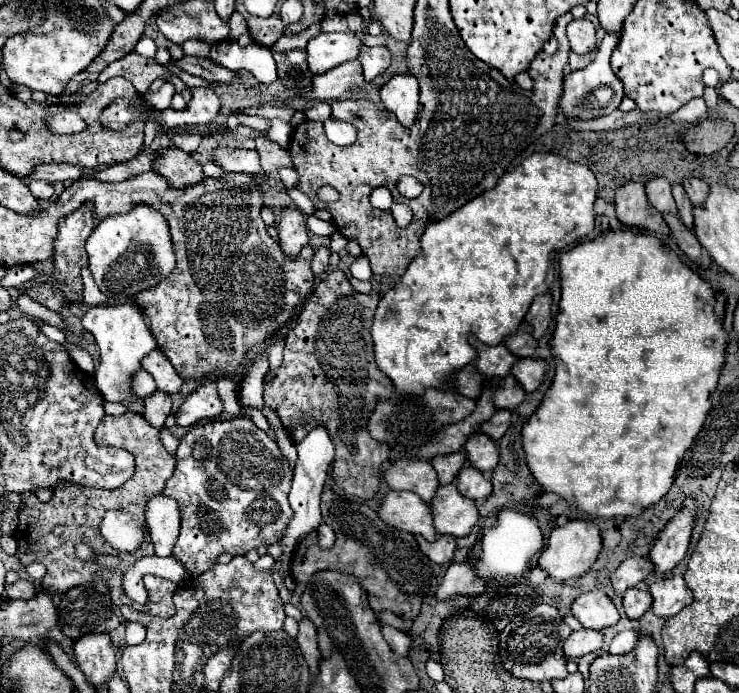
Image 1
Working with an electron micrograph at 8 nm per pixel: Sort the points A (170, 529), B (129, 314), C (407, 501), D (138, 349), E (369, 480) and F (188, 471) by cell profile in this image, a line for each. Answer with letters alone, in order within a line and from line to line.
A
B D
C
E
F

